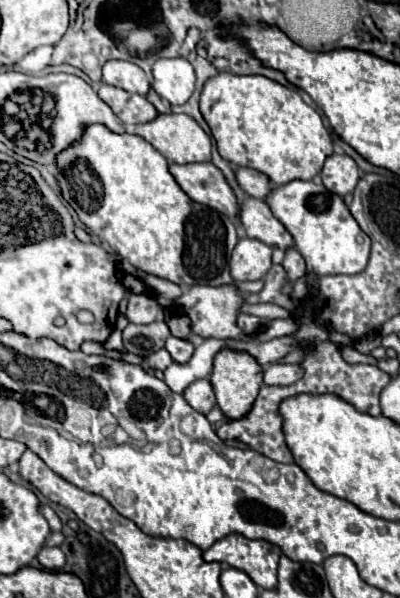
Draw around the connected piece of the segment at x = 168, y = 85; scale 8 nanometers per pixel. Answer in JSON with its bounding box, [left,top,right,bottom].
[152,58,194,104]

